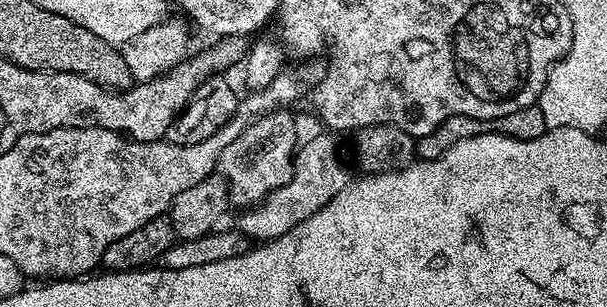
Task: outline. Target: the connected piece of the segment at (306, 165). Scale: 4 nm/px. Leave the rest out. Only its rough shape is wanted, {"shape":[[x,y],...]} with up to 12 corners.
{"shape":[[331,132],[297,148],[290,183],[241,212],[273,241],[326,207],[350,174]]}

